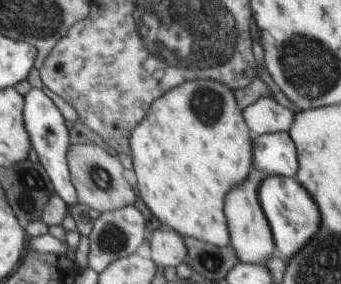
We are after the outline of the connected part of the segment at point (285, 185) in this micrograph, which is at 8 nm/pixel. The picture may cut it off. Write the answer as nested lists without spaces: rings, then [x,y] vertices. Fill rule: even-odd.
[[[267,176],[258,189],[258,198],[271,228],[274,237],[276,255],[281,257],[285,264],[289,263],[303,245],[319,231],[319,209],[311,199],[309,192],[296,180],[285,176]]]

